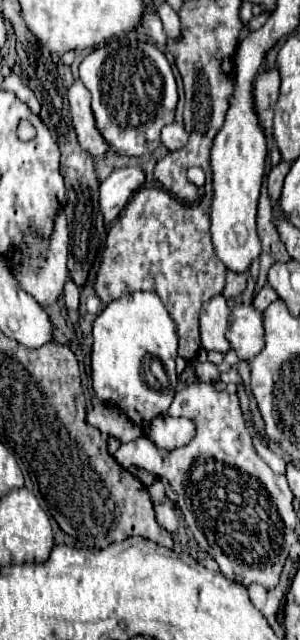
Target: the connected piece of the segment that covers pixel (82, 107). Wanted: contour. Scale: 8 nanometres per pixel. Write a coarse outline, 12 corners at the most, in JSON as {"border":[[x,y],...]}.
{"border":[[77,79],[69,87],[73,129],[81,149],[105,157],[109,143],[97,133],[91,93]]}

